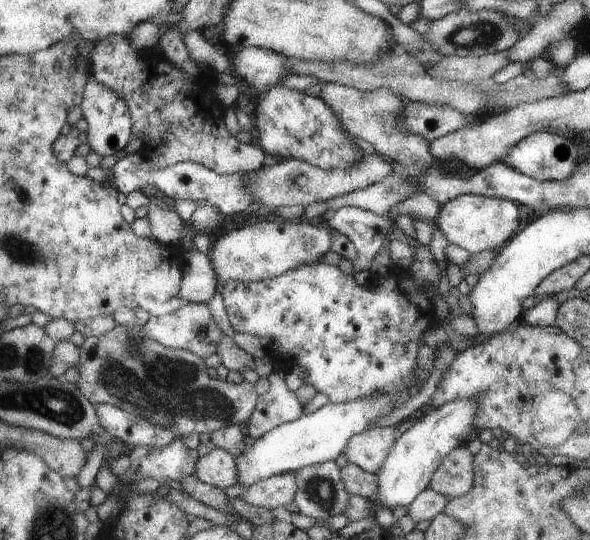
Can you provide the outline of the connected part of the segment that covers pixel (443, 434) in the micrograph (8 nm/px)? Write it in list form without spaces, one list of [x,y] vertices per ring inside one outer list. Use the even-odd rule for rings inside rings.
[[[473,398],[453,400],[436,408],[426,409],[422,419],[399,434],[382,468],[375,474],[378,492],[375,498],[369,500],[374,505],[374,512],[382,507],[388,507],[391,511],[398,507],[407,509],[409,504],[413,504],[419,493],[429,487],[431,478],[437,467],[441,467],[445,457],[473,431],[477,413],[478,403]]]

